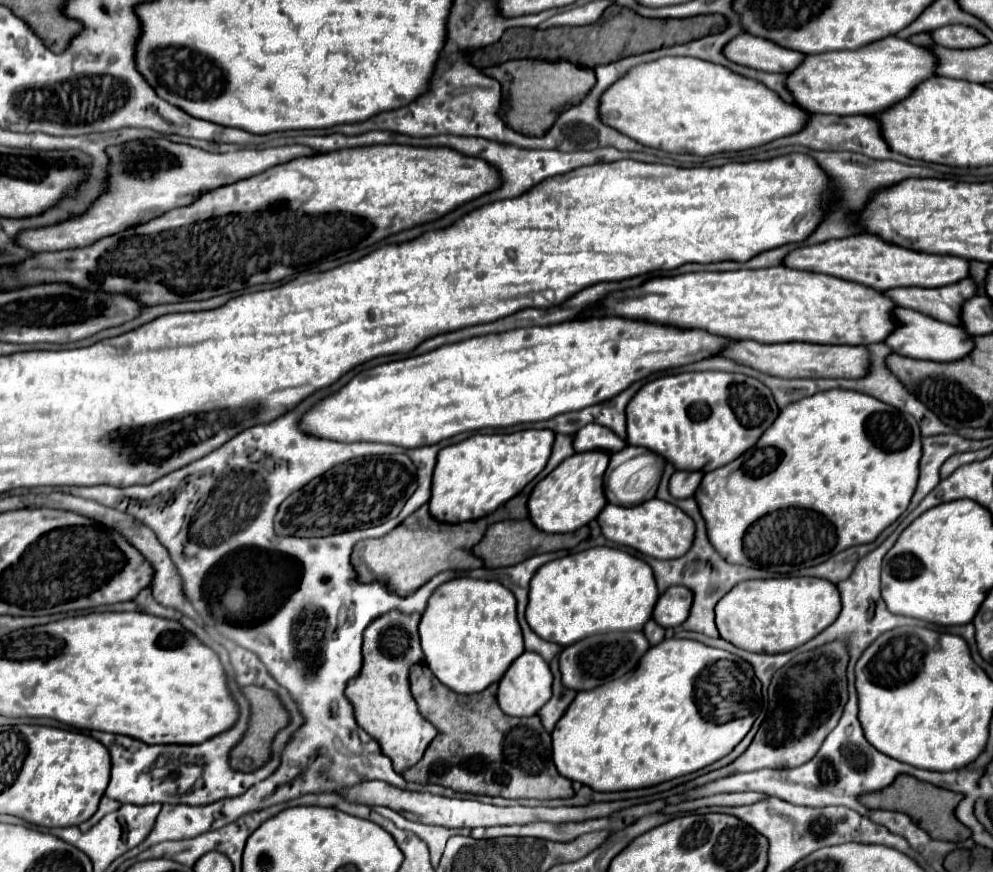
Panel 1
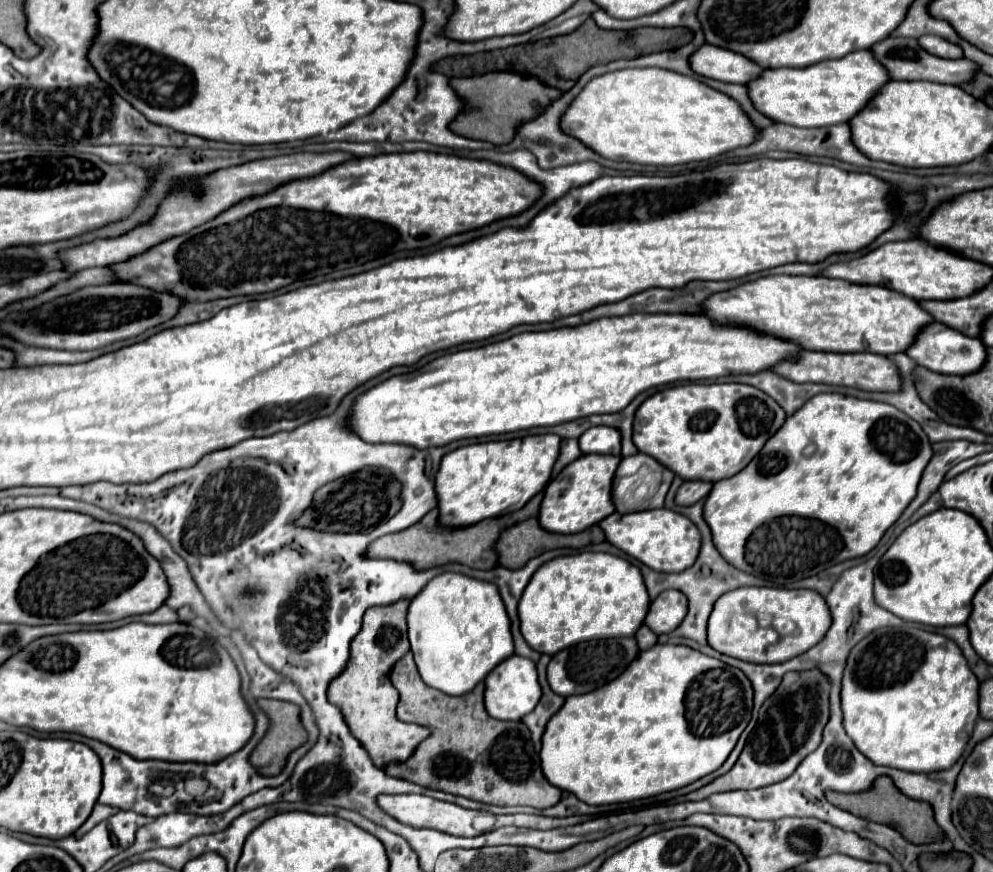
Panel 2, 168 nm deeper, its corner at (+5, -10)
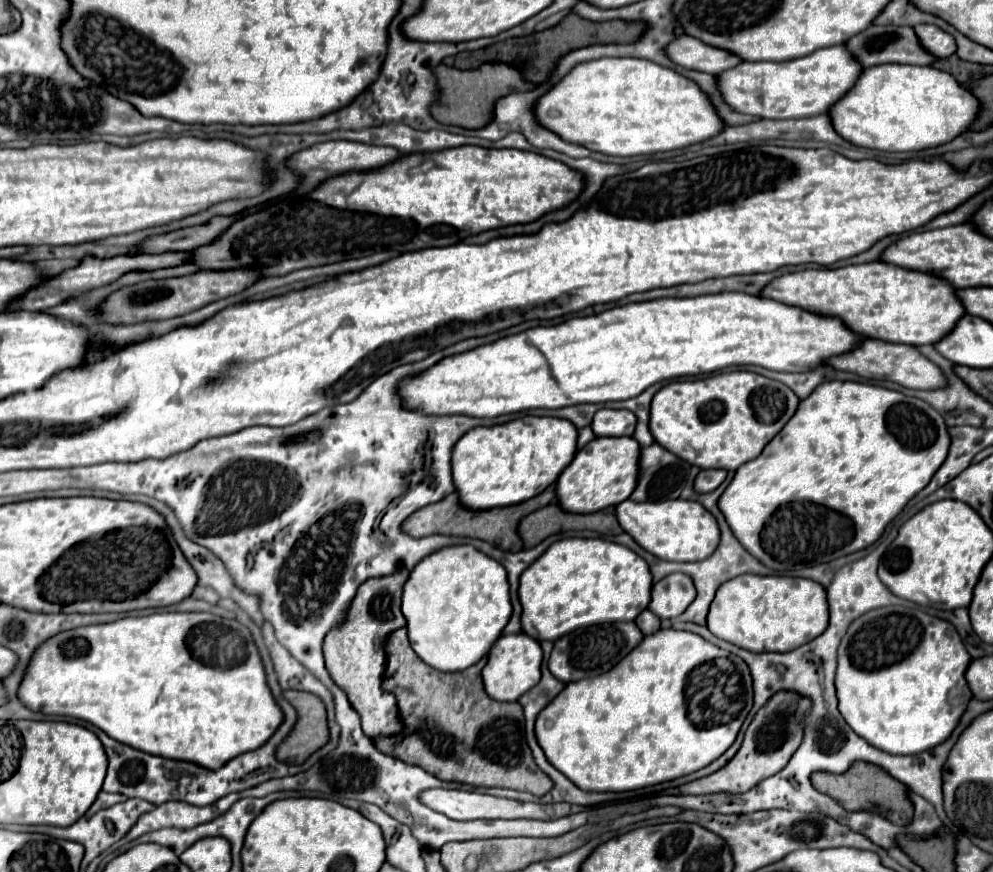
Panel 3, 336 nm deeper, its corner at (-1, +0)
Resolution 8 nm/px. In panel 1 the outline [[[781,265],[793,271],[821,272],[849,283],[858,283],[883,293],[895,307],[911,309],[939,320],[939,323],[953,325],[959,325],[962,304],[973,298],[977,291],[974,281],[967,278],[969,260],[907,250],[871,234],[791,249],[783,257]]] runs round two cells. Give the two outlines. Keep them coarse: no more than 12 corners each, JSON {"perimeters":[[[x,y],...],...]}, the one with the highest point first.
{"perimeters":[[[871,234],[791,249],[781,265],[881,293],[966,278],[969,260]],[[964,278],[938,288],[899,287],[883,296],[939,323],[959,325],[976,294]]]}

